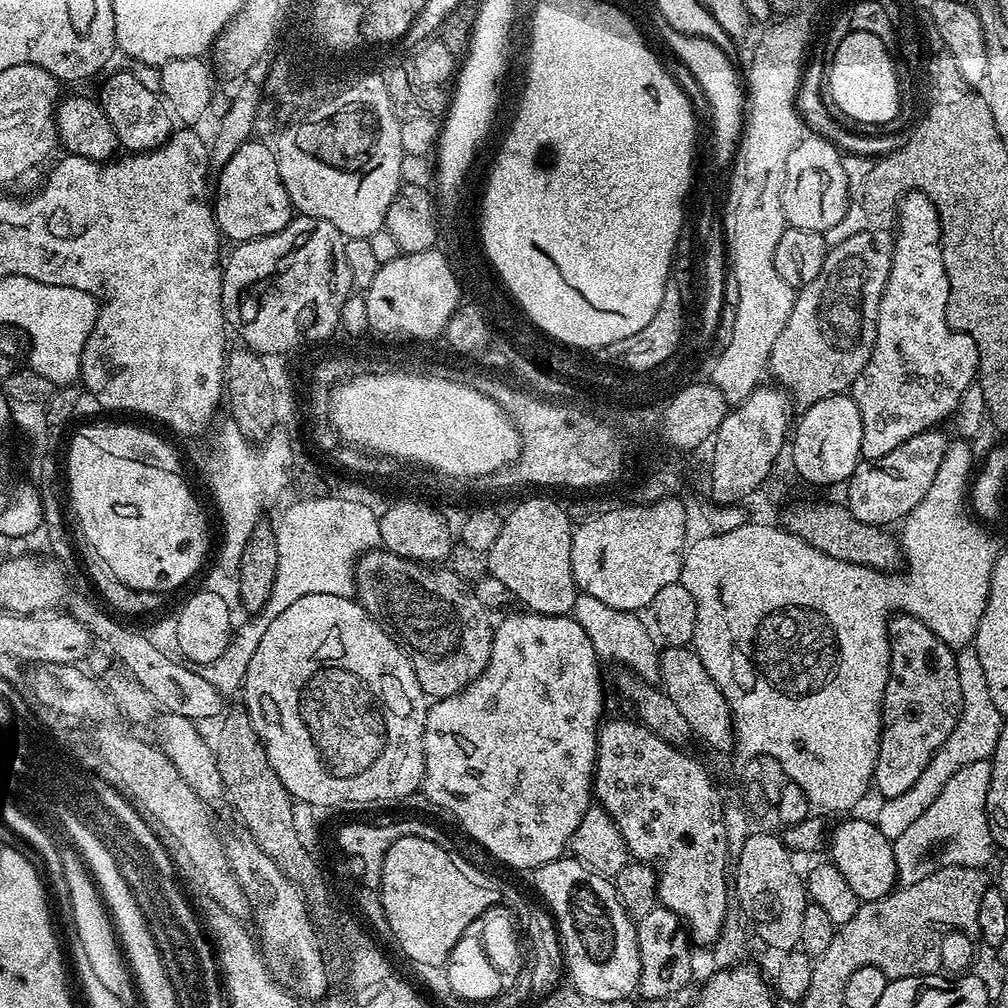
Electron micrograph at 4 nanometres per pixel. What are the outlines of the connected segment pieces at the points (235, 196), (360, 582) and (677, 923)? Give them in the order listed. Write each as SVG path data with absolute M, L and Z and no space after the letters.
M255 142L244 143L233 155L224 168L219 169L217 178L214 180L214 215L216 227L225 237L228 236L232 242L243 242L245 240L257 240L263 236L274 234L294 219L292 199L286 194L286 186L278 174L278 162L276 153L271 147Z
M379 546L364 553L356 562L354 596L379 622L382 630L390 634L393 642L404 649L425 696L441 700L458 694L486 670L490 662L494 620L488 617L491 616L489 609L478 600L469 581L462 579L450 567L418 564Z
M657 906L646 914L646 918L635 921L638 938L638 958L640 959L639 995L643 999L666 998L674 990L689 987L692 976L692 951L694 945L690 933L678 914L669 908Z

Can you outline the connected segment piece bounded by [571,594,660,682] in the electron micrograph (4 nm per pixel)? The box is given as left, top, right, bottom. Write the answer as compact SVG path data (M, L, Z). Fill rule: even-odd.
M583 594L577 595L571 615L576 617L578 626L586 630L586 638L594 646L597 656L601 661L617 660L627 671L633 672L636 677L649 682L659 677L660 652L656 648L657 641L653 633L644 629L641 618L635 612L614 610L614 606L606 606L606 602L598 602L598 598L590 598ZM652 636L653 640L652 641Z

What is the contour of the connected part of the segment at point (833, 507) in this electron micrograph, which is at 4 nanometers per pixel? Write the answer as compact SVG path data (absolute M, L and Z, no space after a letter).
M843 503L840 504L792 504L788 509L784 508L782 512L782 527L793 532L798 538L802 538L810 546L814 546L814 550L822 550L822 554L826 554L830 558L838 558L842 562L854 562L861 564L867 568L873 568L879 572L895 573L896 568L901 567L902 553L897 537L892 536L891 531L885 530L883 527L875 528L866 522L858 522L858 518L854 518L850 514L850 510Z

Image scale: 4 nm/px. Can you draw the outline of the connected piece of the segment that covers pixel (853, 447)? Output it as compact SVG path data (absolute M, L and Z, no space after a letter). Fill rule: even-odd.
M841 394L839 396L831 396L830 398L822 398L822 402L814 402L810 407L803 409L799 413L800 421L795 421L794 431L791 433L790 441L794 448L794 466L796 467L795 475L801 476L808 484L840 484L843 485L852 477L852 471L856 469L857 464L860 463L862 457L860 451L862 450L862 414L858 414L858 406L853 402L851 395Z

